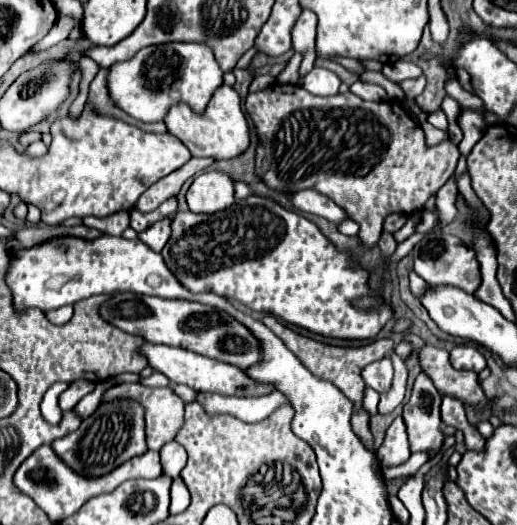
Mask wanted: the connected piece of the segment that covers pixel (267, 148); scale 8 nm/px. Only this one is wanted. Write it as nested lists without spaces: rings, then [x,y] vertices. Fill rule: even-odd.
[[[271,83],[267,89],[263,91],[255,91],[255,93],[249,93],[247,95],[247,101],[245,101],[245,109],[255,125],[255,131],[257,131],[257,153],[259,157],[257,159],[257,175],[263,179],[265,185],[269,185],[271,189],[277,189],[281,193],[287,193],[287,191],[301,191],[303,187],[311,187],[311,189],[317,189],[319,193],[327,195],[329,199],[333,199],[335,203],[339,203],[339,207],[343,207],[343,211],[347,211],[347,217],[353,219],[357,225],[359,225],[359,241],[365,249],[371,249],[378,244],[381,237],[381,225],[383,225],[383,219],[391,213],[405,213],[405,215],[411,215],[411,213],[417,213],[423,209],[427,197],[431,193],[437,193],[437,189],[449,179],[449,175],[453,173],[455,165],[457,165],[457,157],[459,157],[459,149],[457,145],[453,145],[449,139],[429,147],[425,143],[425,133],[417,121],[413,121],[405,111],[403,107],[397,103],[397,101],[363,101],[359,99],[357,95],[345,91],[345,93],[337,93],[333,97],[317,97],[317,95],[311,95],[309,91],[305,91],[301,85],[281,85],[281,83]],[[367,161],[377,161],[373,163],[373,167],[367,171]]]

